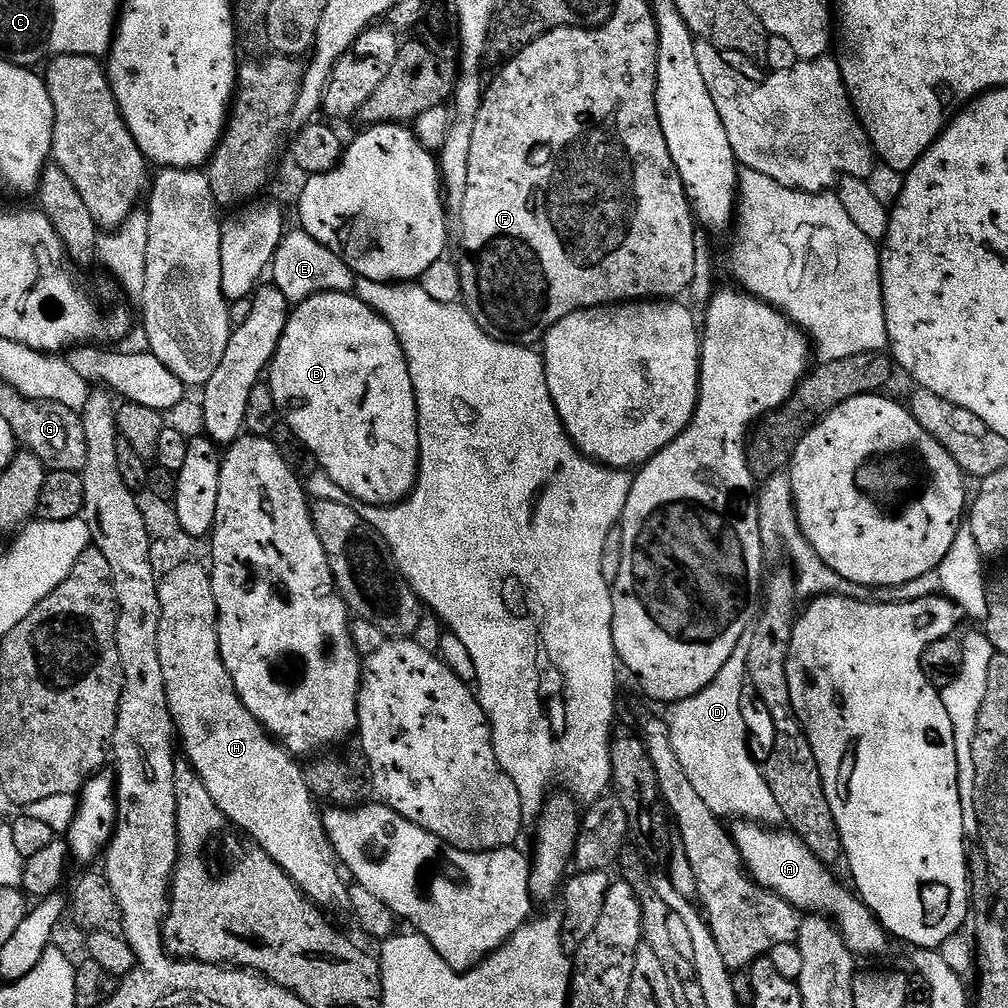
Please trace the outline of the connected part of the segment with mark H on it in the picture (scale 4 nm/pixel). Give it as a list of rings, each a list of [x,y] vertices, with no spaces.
[[[204,564],[182,565],[159,577],[158,584],[158,658],[162,658],[168,709],[183,759],[202,778],[225,821],[233,820],[248,832],[249,841],[265,852],[313,904],[324,910],[343,909],[348,903],[349,885],[340,877],[338,857],[328,841],[324,817],[321,809],[316,809],[304,768],[296,765],[299,763],[292,753],[280,747],[242,706],[220,661],[219,616],[209,569]]]

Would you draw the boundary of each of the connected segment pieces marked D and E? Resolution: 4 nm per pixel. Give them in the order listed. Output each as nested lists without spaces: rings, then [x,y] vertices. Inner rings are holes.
[[[751,635],[741,638],[734,654],[730,654],[730,662],[726,662],[722,670],[718,670],[718,678],[714,678],[710,686],[671,705],[667,709],[666,723],[674,754],[678,754],[678,762],[682,762],[682,770],[686,770],[686,778],[690,778],[694,790],[698,790],[702,802],[710,806],[712,813],[721,818],[736,816],[732,818],[737,821],[754,820],[765,826],[780,826],[784,824],[782,809],[778,807],[774,794],[770,794],[770,786],[766,782],[761,765],[752,761],[752,752],[748,749],[748,728],[744,725],[744,688],[746,692],[751,641]]]
[[[303,230],[289,231],[281,240],[278,250],[272,259],[270,269],[271,283],[276,285],[282,294],[286,294],[289,305],[295,306],[319,292],[347,292],[351,293],[356,287],[358,279],[356,273],[338,258],[322,242],[318,242],[309,232]]]

